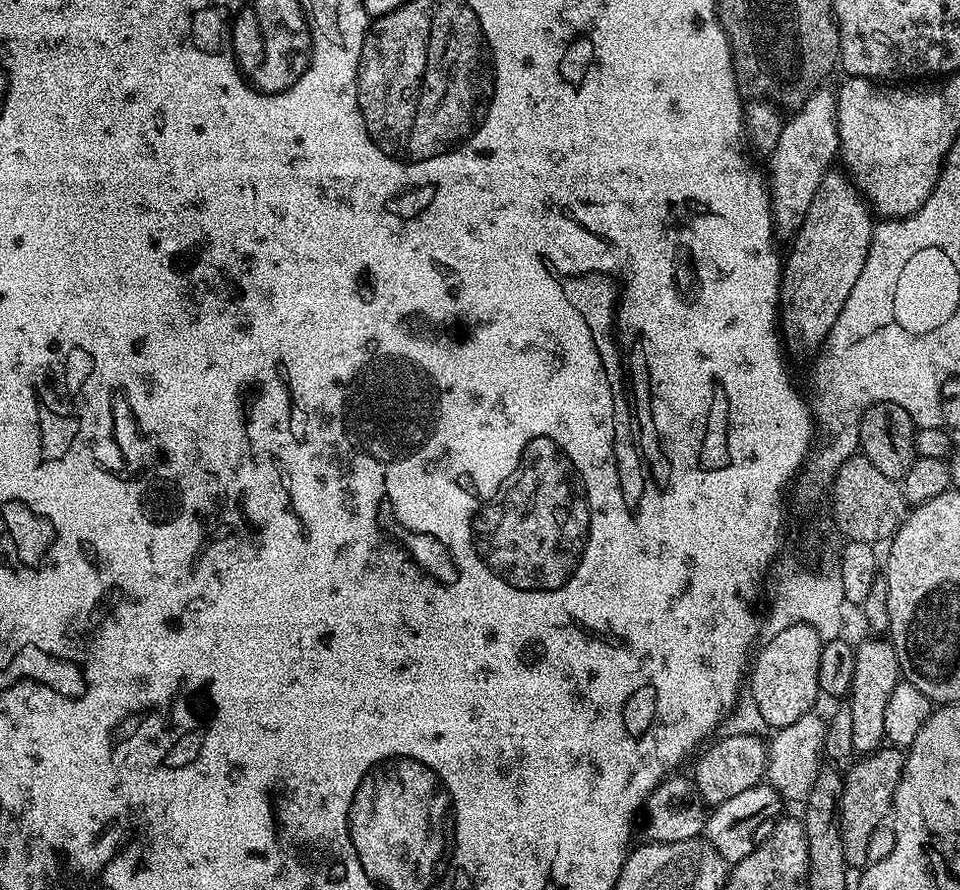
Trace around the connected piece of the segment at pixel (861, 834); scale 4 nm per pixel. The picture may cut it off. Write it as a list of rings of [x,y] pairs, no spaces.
[[[881,746],[874,752],[861,755],[842,780],[838,801],[838,819],[840,821],[840,837],[842,838],[842,858],[849,869],[860,870],[869,863],[868,847],[872,844],[872,835],[880,823],[889,819],[892,811],[892,799],[896,793],[898,782],[904,776],[905,753],[895,746]]]

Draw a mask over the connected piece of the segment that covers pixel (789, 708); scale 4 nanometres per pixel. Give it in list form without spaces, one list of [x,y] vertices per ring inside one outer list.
[[[806,624],[788,626],[786,630],[768,636],[764,641],[764,649],[755,653],[750,664],[750,700],[756,705],[758,714],[762,714],[768,723],[769,729],[775,730],[790,726],[790,722],[798,722],[798,718],[817,707],[816,699],[821,699],[822,696],[818,686],[818,666],[824,642]]]

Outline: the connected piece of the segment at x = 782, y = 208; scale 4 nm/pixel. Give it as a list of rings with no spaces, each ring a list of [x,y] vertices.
[[[822,86],[797,109],[785,123],[783,132],[772,153],[769,153],[769,199],[772,206],[773,227],[777,233],[791,237],[805,220],[811,199],[831,169],[832,160],[839,155],[837,134],[836,96],[833,89]]]

